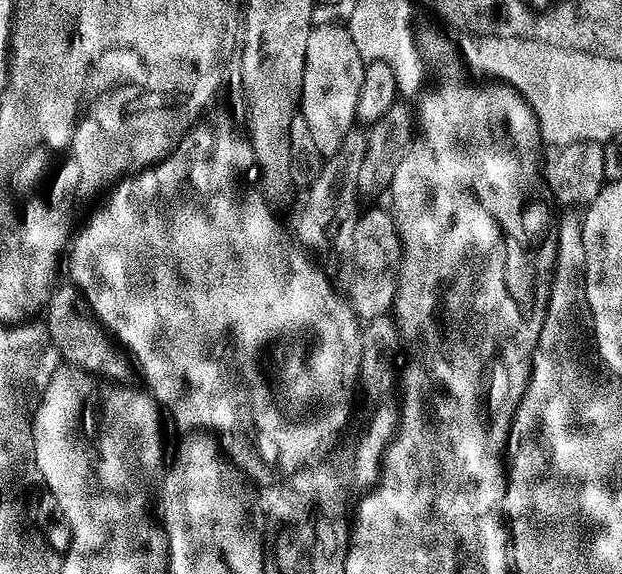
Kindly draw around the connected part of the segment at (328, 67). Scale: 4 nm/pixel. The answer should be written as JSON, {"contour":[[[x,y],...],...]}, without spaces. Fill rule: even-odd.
{"contour":[[[314,25],[313,31],[307,36],[307,56],[303,68],[303,82],[299,95],[299,114],[305,117],[305,130],[309,133],[309,142],[321,153],[320,157],[331,157],[338,146],[343,144],[347,132],[354,129],[359,100],[359,84],[363,80],[366,63],[354,48],[348,29],[341,26]]]}

